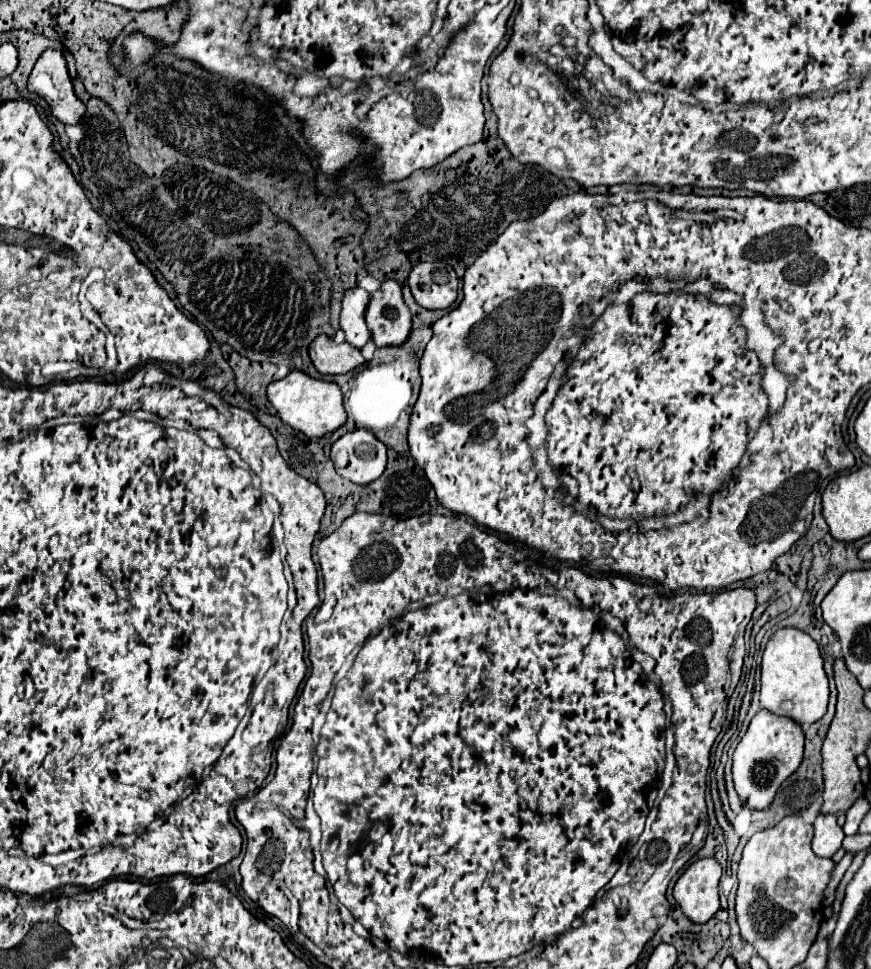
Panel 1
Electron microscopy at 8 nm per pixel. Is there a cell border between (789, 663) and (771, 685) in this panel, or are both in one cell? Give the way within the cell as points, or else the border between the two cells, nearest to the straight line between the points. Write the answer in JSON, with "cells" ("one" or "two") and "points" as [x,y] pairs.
{"cells":"one","points":[[777,682]]}

